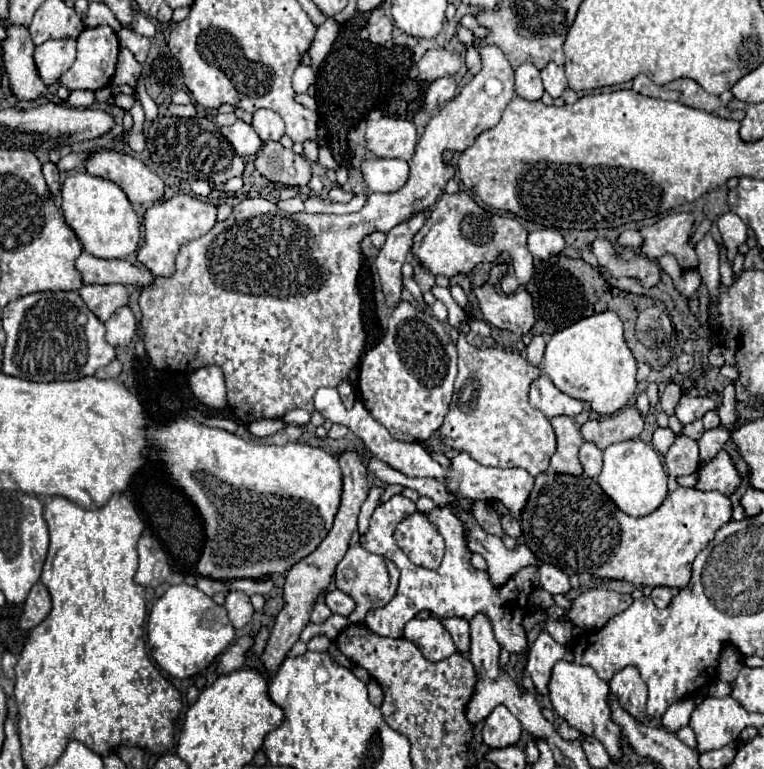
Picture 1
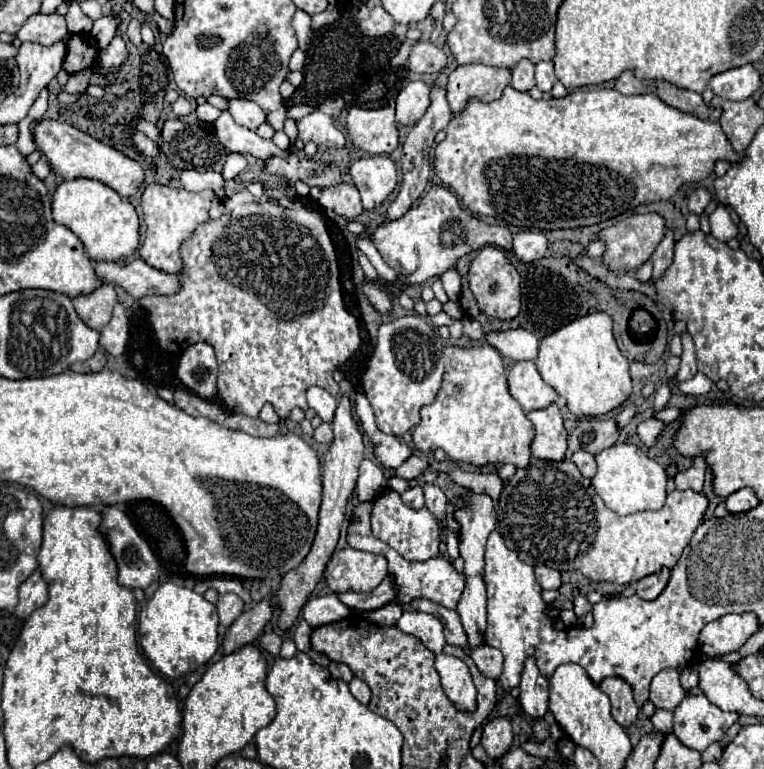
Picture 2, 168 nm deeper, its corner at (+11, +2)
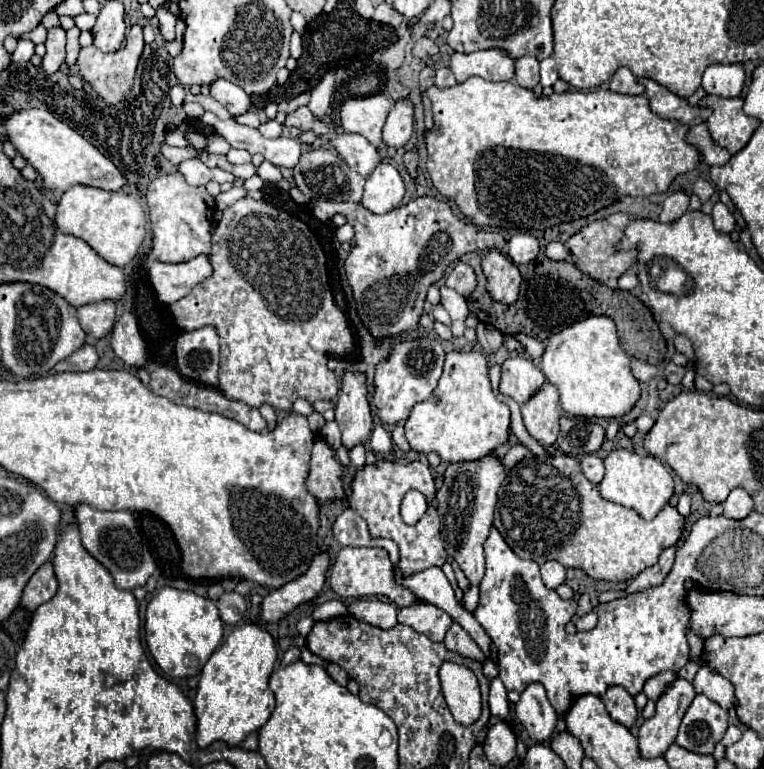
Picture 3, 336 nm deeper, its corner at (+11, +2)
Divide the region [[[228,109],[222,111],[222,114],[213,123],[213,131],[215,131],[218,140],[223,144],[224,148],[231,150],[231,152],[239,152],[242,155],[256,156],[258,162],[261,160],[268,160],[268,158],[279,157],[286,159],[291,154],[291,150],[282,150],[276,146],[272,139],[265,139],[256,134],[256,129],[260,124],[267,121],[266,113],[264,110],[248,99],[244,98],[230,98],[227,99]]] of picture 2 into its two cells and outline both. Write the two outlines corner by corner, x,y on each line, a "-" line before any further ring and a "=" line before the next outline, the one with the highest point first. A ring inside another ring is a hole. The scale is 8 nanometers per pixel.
230,98
227,102
227,111
230,112
234,121
249,130
255,131
260,124
267,121
266,113
256,102
244,98
=
222,111
213,123
213,127
213,131
225,149
239,152
250,158
252,154
256,156
258,162
273,157
286,159
291,154
291,150
282,150
272,142
272,139
262,138
256,134
256,131
237,124
228,111

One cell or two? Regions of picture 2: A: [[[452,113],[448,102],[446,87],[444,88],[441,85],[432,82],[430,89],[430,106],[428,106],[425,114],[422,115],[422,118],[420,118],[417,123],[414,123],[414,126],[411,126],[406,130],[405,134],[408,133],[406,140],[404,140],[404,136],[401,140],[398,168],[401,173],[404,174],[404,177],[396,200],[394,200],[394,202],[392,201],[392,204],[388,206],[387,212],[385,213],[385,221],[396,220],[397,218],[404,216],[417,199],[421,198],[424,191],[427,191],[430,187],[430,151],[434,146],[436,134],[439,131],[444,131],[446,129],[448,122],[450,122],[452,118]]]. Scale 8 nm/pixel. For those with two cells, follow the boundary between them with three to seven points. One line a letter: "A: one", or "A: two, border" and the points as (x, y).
A: one

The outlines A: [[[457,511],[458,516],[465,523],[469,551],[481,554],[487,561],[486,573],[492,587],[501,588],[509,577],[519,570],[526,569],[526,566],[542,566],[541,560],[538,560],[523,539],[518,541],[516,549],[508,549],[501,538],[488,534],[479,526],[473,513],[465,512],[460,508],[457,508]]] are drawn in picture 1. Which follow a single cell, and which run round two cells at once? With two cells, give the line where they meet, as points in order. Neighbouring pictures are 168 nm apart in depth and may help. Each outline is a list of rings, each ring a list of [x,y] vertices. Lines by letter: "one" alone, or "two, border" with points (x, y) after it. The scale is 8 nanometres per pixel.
A: one

